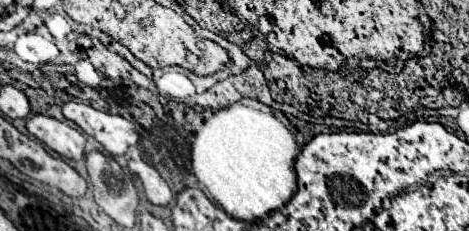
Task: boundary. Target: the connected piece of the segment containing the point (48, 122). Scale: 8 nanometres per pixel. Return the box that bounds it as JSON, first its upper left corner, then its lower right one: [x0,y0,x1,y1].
[27,114,85,160]

